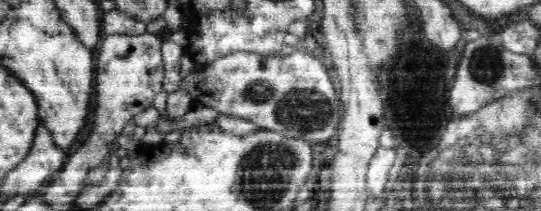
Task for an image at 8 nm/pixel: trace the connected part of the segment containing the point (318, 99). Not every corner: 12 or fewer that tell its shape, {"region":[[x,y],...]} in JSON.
{"region":[[161,45],[164,90],[308,144],[342,104],[324,61],[296,49],[235,52],[181,75]]}

